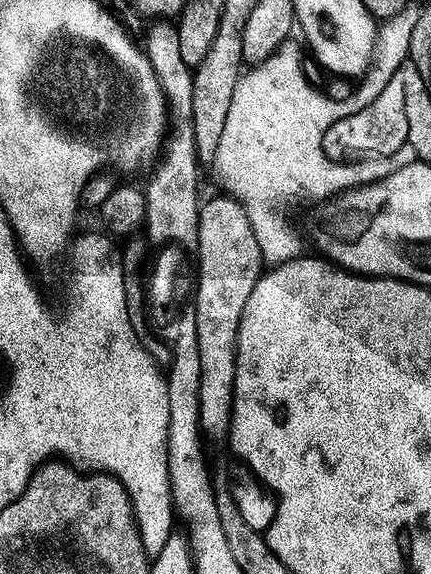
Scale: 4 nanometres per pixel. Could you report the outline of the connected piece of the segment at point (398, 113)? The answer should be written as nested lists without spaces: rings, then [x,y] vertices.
[[[402,64],[393,72],[393,76],[389,78],[385,89],[381,90],[381,94],[377,96],[367,107],[363,107],[361,111],[347,115],[339,122],[335,122],[333,126],[329,126],[329,130],[325,132],[325,138],[322,145],[325,146],[325,154],[330,158],[335,156],[335,148],[347,148],[359,155],[369,156],[389,156],[393,153],[404,149],[409,134],[409,125],[406,122],[405,111],[405,93],[409,75],[407,64]]]

